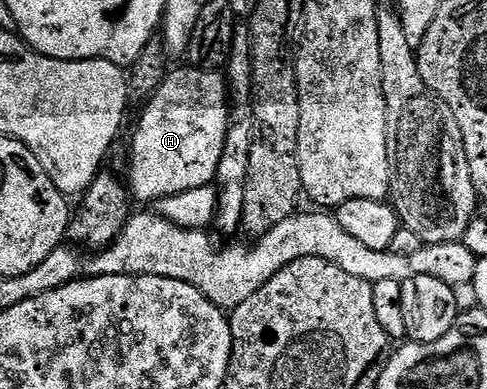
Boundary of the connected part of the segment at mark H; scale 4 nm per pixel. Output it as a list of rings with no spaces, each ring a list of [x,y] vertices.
[[[199,67],[174,68],[164,78],[152,97],[143,106],[144,114],[132,133],[132,146],[128,149],[128,179],[126,186],[129,194],[137,201],[155,203],[180,192],[194,188],[211,186],[216,179],[216,164],[223,151],[229,124],[229,93],[225,74],[220,71]]]

